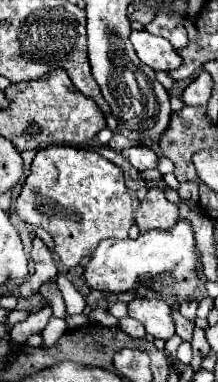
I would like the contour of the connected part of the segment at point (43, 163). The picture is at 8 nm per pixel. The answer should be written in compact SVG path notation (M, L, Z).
M54 145L40 149L30 165L30 173L22 185L22 191L16 199L16 215L34 227L46 229L56 241L56 253L60 255L66 267L76 267L84 255L92 255L102 239L116 237L126 239L128 229L134 223L132 199L124 185L122 169L104 159L100 153L70 147L70 145Z

